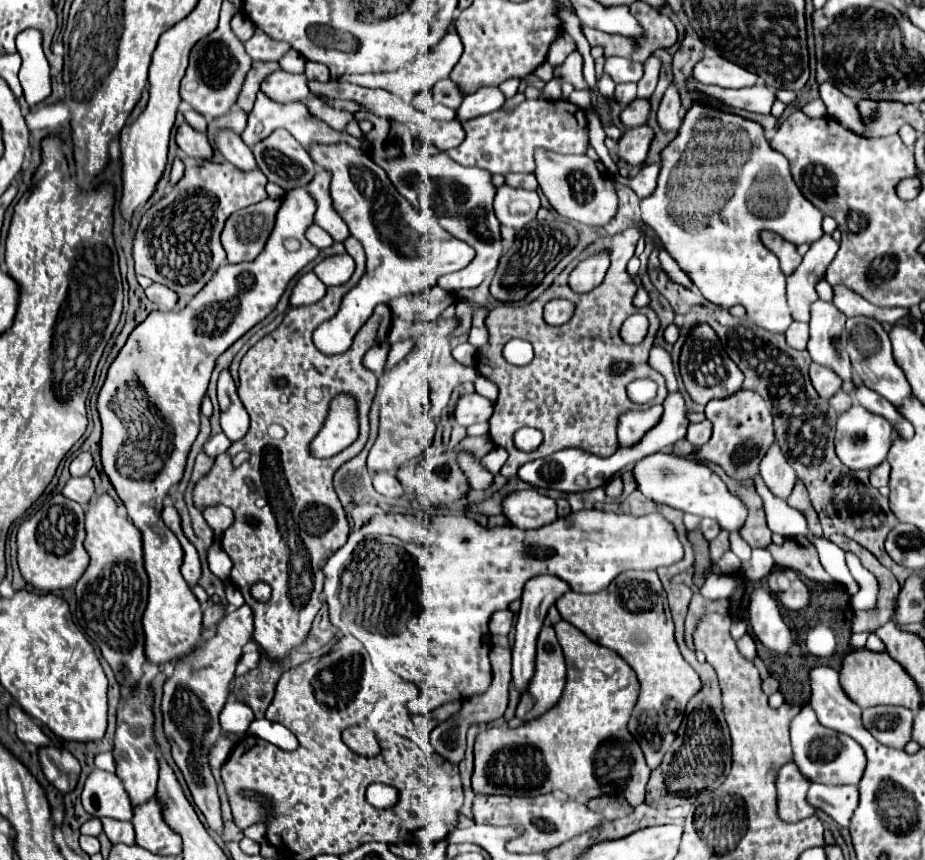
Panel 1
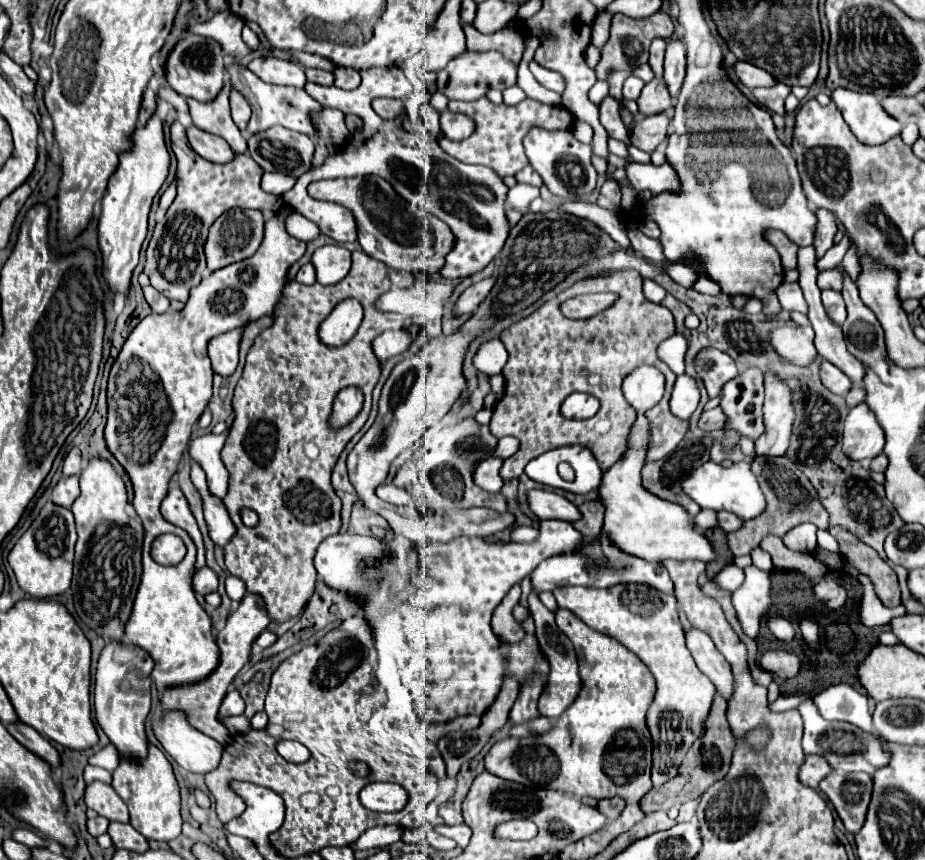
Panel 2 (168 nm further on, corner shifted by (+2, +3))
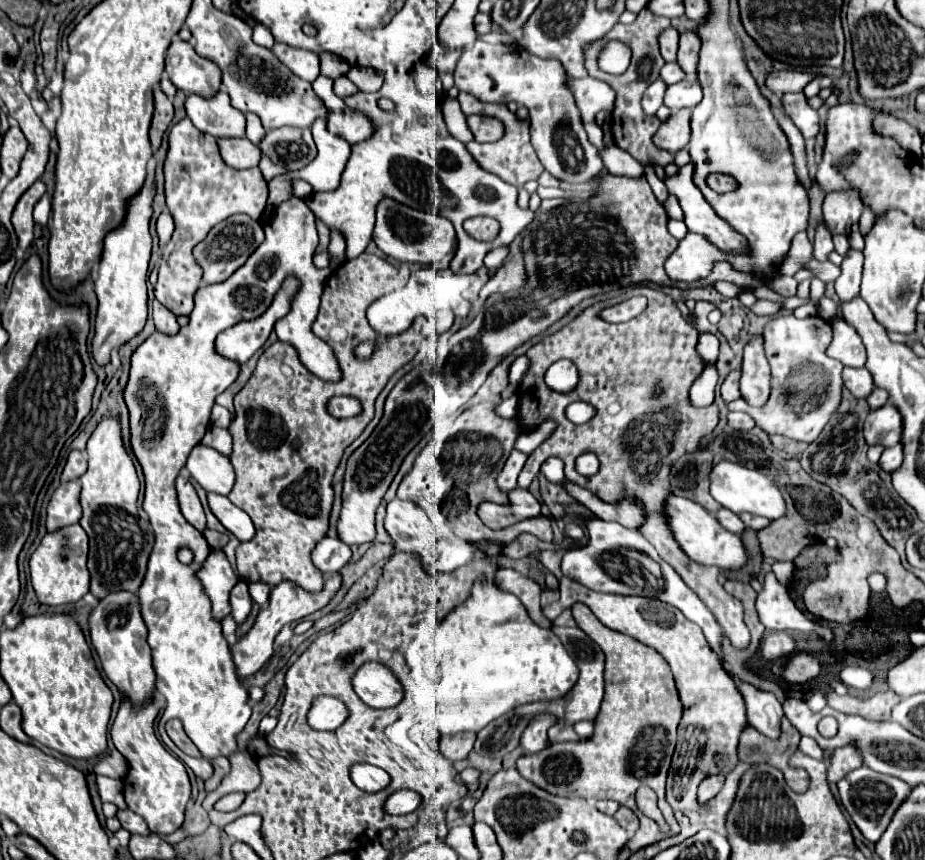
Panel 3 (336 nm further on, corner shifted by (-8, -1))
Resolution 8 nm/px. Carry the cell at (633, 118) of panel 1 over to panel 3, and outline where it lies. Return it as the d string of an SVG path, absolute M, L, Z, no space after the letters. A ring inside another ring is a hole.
M681 80L667 88L665 106L669 106L671 110L693 108L701 102L701 98L703 98L703 88L697 80Z

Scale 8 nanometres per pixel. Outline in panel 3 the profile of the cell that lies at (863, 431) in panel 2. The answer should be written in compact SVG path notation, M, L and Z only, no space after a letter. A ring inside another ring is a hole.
M887 402L883 408L869 412L863 434L867 444L883 444L887 448L901 440L901 430L903 430L901 414L895 408L895 404Z

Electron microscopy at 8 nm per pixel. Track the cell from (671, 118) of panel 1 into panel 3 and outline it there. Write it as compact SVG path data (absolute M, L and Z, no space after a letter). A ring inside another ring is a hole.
M695 30L683 32L679 40L679 52L677 52L677 62L679 66L687 72L689 78L695 78L695 68L697 68L697 56L701 48L701 38Z

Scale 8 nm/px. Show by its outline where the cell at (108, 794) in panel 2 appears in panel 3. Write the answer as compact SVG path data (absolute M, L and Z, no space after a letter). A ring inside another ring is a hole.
M119 810L117 818L121 820L121 826L125 830L129 830L131 834L139 834L139 836L149 836L151 834L145 820L141 816L137 816L135 812L131 812L131 810Z

